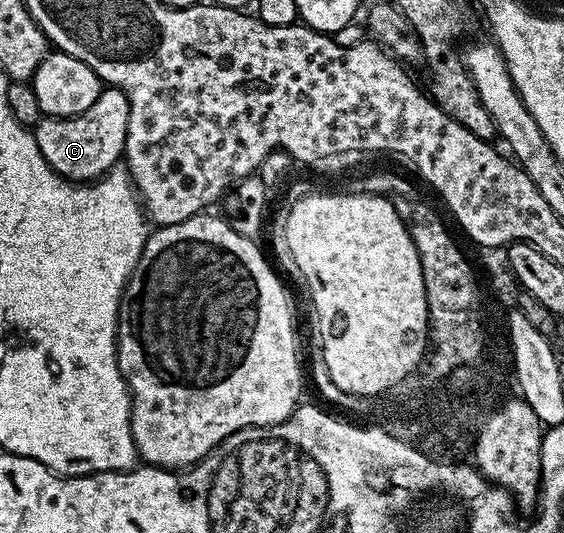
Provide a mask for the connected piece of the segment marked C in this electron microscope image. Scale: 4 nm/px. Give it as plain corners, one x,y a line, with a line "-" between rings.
111,86
105,87
101,91
98,102
90,106
77,116
44,116
34,125
34,135
38,142
38,150
42,150
42,158
60,176
65,176
68,180
77,182
91,182
100,179
101,176
108,175
113,168
121,163
124,154
124,143
128,133
128,116
132,113
132,106
128,103
126,94
120,88

